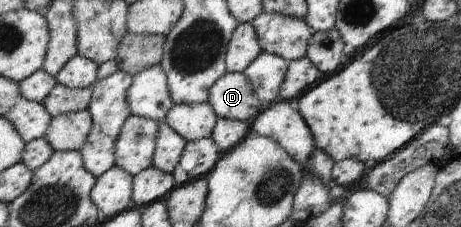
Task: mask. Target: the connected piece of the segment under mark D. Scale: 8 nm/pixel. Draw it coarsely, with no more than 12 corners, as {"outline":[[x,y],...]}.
{"outline":[[243,73],[210,88],[219,118],[247,122],[265,106]]}

